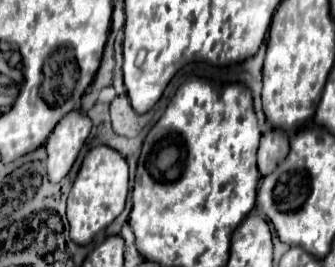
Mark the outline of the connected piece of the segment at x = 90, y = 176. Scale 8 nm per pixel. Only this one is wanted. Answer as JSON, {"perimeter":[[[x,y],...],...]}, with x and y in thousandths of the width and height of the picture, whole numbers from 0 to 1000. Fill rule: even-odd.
{"perimeter":[[[322,543],[269,558],[203,734],[203,835],[215,903],[233,918],[269,910],[293,865],[316,858],[364,798],[382,723],[385,622],[376,596]]]}

